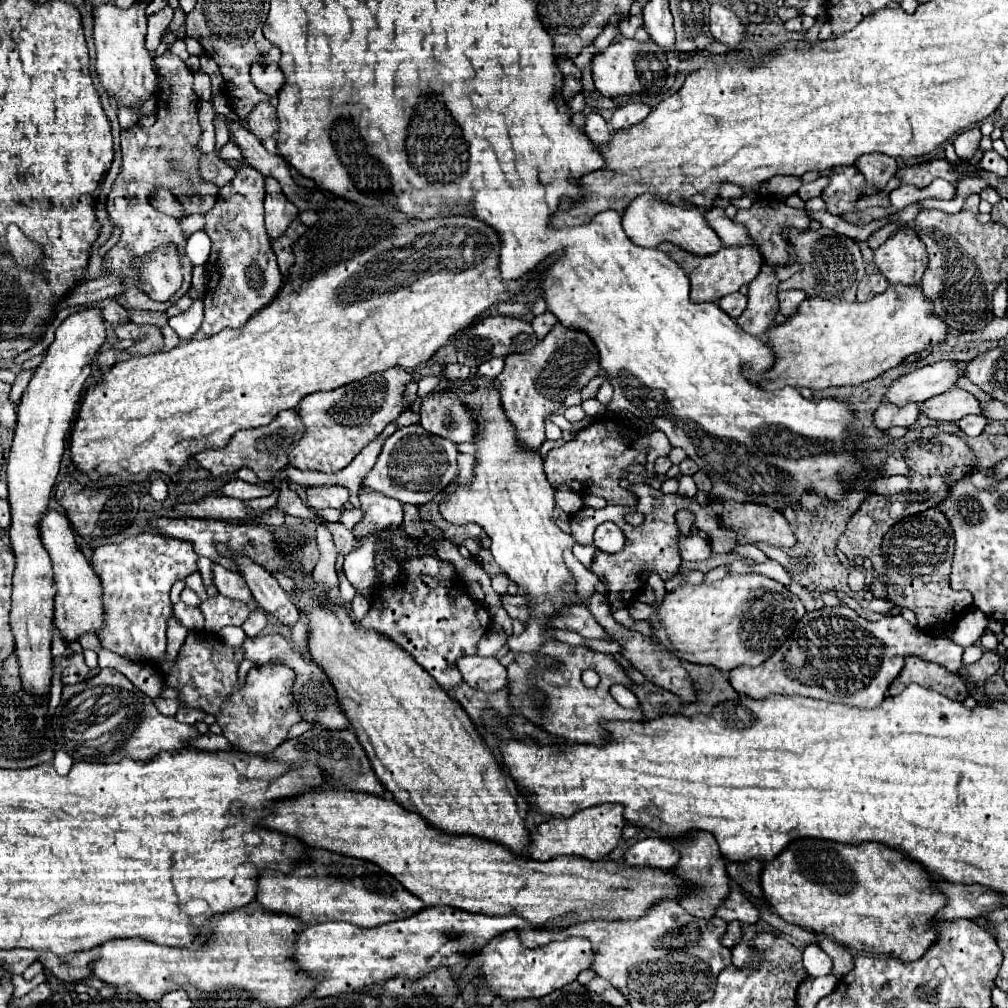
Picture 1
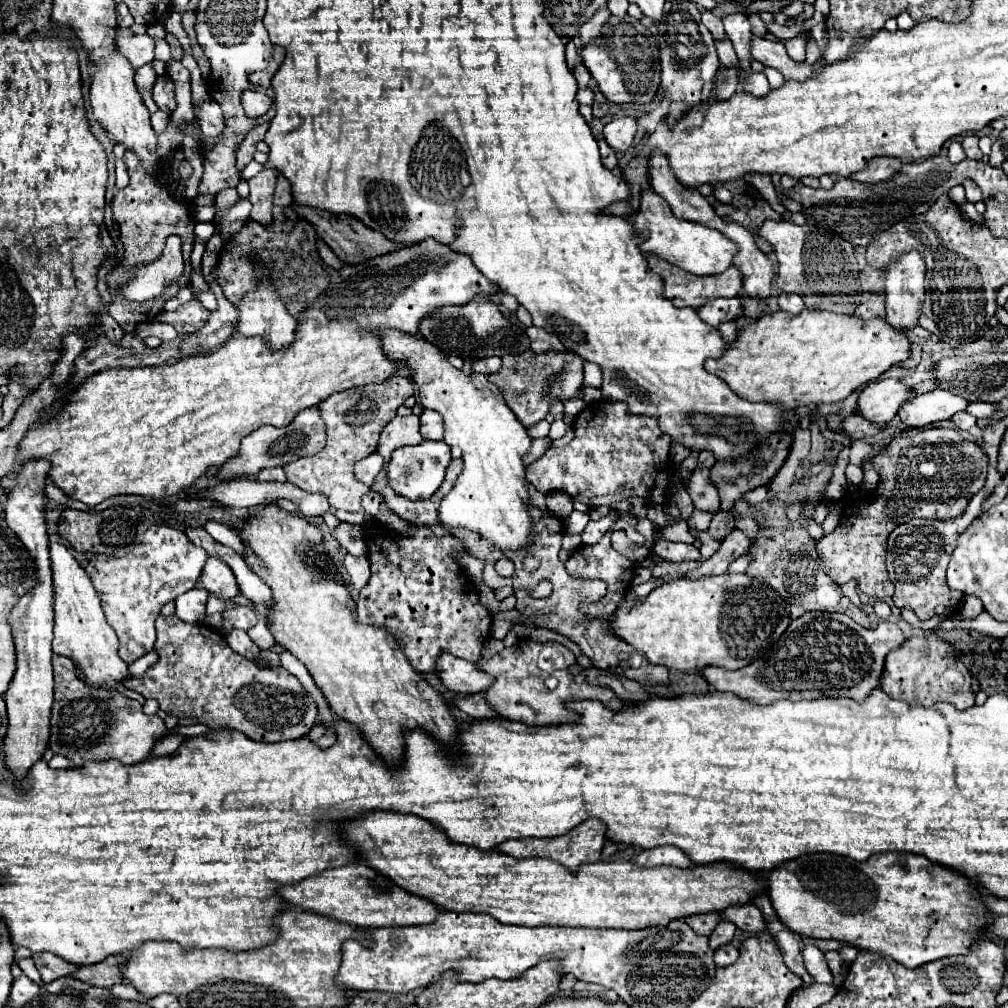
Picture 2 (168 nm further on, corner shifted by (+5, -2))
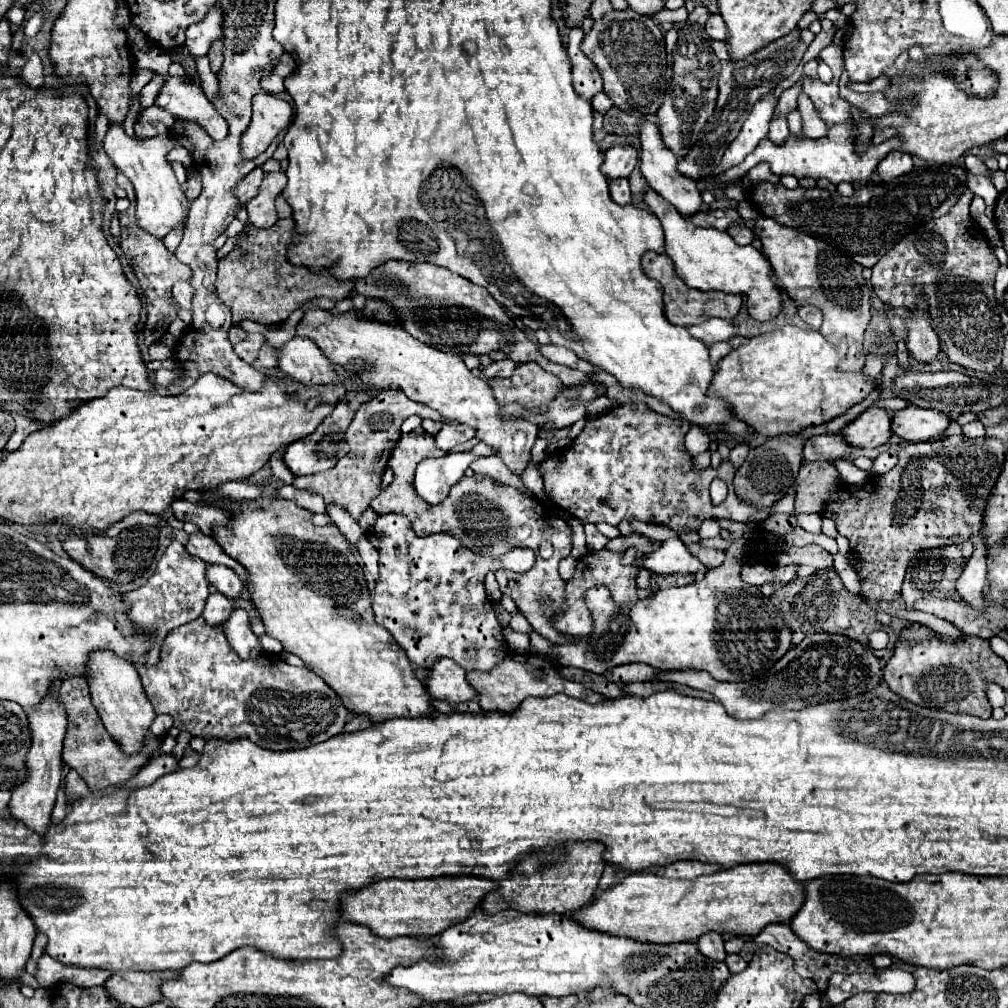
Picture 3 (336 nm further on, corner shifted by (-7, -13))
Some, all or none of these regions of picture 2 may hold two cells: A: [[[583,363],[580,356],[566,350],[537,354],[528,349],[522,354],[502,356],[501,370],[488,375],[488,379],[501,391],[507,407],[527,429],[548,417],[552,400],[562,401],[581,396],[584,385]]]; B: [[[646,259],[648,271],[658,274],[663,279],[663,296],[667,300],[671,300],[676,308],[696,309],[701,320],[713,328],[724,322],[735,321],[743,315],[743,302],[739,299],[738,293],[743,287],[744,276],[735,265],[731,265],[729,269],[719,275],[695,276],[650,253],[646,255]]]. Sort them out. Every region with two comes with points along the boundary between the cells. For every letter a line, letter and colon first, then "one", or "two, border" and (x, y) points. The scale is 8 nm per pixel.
A: one
B: two, border (737, 297), (716, 297), (703, 303), (696, 309)

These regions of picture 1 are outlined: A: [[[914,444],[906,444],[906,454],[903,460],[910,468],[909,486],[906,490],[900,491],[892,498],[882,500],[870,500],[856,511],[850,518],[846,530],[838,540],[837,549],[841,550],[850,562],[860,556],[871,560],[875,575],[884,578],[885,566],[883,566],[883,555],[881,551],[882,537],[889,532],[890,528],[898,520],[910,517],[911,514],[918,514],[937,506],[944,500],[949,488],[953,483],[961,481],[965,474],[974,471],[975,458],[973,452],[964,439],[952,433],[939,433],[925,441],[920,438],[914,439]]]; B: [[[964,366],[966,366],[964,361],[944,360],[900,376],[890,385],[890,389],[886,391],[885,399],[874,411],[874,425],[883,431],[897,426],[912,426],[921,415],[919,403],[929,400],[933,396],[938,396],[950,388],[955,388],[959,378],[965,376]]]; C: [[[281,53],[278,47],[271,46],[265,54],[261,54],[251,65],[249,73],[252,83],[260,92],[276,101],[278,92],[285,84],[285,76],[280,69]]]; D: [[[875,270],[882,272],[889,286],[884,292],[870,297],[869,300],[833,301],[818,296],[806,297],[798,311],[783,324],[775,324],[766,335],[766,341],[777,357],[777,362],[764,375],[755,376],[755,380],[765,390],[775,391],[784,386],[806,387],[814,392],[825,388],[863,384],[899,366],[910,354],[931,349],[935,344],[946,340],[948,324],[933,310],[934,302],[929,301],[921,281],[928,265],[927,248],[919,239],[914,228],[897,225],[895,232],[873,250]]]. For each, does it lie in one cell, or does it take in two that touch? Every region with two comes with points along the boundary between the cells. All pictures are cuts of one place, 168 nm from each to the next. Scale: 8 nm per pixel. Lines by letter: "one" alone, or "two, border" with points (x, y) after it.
A: one
B: two, border (884, 400), (893, 402), (896, 405), (903, 405), (911, 401), (918, 403)
C: one
D: two, border (889, 284), (900, 282), (907, 284), (918, 283), (920, 285)

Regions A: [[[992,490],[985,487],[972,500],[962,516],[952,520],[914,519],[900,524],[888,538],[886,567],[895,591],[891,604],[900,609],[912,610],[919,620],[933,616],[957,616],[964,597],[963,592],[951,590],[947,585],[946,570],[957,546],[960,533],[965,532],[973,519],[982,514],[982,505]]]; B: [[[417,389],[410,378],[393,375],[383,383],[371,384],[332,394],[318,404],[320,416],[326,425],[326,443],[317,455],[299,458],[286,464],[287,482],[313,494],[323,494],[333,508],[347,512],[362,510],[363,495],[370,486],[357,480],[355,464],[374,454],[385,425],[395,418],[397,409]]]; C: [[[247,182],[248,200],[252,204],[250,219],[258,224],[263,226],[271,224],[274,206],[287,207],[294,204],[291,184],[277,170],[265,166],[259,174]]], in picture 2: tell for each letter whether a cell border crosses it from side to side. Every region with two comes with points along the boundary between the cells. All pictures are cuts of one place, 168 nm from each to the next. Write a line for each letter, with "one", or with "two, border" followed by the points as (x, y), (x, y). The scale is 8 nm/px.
A: one
B: one
C: two, border (278, 173), (272, 196), (274, 205)

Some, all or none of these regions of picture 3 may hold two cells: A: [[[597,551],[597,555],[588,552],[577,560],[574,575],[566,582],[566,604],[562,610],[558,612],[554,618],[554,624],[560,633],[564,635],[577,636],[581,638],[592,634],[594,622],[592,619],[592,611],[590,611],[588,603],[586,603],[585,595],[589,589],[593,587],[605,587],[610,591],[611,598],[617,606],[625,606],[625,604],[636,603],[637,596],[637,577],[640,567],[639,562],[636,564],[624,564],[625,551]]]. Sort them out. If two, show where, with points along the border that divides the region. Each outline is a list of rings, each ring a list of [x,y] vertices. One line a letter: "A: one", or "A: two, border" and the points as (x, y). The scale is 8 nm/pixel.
A: one

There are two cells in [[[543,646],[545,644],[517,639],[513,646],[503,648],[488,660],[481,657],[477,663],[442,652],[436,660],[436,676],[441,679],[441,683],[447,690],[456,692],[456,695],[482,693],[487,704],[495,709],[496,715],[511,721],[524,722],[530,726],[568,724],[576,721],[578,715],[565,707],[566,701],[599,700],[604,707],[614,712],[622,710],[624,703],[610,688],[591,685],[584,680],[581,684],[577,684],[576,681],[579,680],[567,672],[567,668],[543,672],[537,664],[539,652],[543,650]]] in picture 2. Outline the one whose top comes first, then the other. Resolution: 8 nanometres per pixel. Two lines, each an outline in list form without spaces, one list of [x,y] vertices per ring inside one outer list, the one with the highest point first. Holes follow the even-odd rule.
[[[517,639],[515,644],[505,647],[498,654],[488,660],[477,661],[477,668],[482,672],[494,676],[494,681],[487,691],[483,693],[487,704],[495,709],[496,715],[508,718],[511,721],[524,722],[530,726],[547,726],[568,724],[578,719],[578,715],[565,707],[566,701],[572,700],[599,700],[604,707],[614,712],[622,710],[624,703],[619,699],[614,690],[607,687],[591,685],[586,681],[577,684],[567,668],[543,672],[537,664],[539,652],[545,644],[535,644],[531,640]]]
[[[442,652],[438,656],[435,671],[443,686],[456,695],[483,694],[494,681],[494,676],[482,672],[476,663],[451,653]]]

